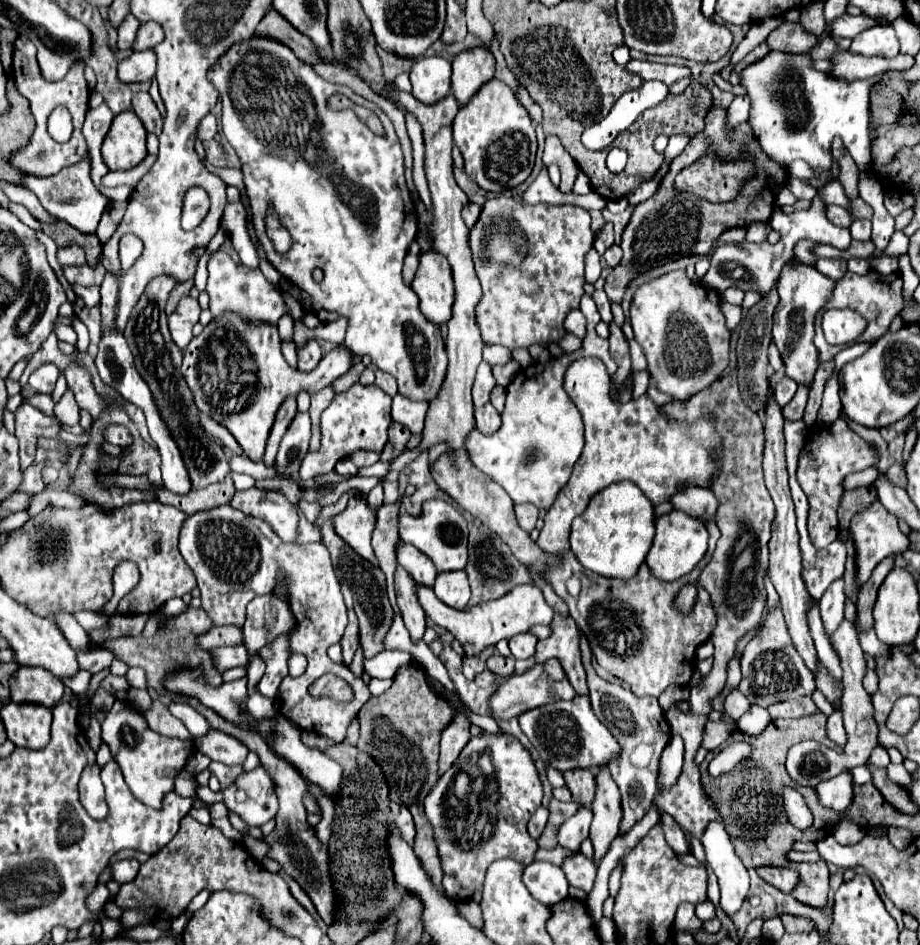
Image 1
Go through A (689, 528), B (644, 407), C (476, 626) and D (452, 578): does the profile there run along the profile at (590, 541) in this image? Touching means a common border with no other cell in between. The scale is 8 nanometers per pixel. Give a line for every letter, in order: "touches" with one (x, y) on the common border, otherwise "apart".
A: touches (652, 539)
B: touches (601, 490)
C: apart
D: apart

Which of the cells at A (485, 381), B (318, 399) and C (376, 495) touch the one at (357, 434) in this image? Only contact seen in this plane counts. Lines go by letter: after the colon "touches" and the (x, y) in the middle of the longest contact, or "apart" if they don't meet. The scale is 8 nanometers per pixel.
A: apart
B: touches (319, 425)
C: apart

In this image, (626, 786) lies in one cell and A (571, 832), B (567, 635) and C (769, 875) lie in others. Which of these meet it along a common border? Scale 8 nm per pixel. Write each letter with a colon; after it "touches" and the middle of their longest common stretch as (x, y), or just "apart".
A: apart
B: touches (587, 685)
C: apart

